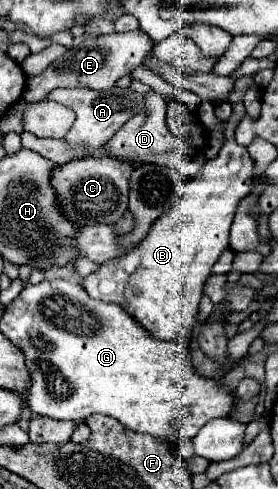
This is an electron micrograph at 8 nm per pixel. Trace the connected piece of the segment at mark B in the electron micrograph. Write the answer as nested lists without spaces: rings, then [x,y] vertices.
[[[226,140],[220,148],[220,154],[214,160],[206,160],[198,178],[192,178],[184,184],[184,194],[180,202],[168,210],[164,216],[156,220],[150,234],[138,244],[136,250],[114,258],[112,262],[102,264],[96,272],[82,278],[82,288],[88,296],[120,304],[128,314],[132,314],[148,332],[152,332],[160,340],[176,338],[184,328],[194,330],[198,328],[198,302],[202,298],[204,282],[208,280],[212,266],[216,264],[218,256],[230,246],[230,226],[234,212],[242,198],[246,198],[252,190],[252,170],[254,162],[248,156],[248,150],[234,140]]]

